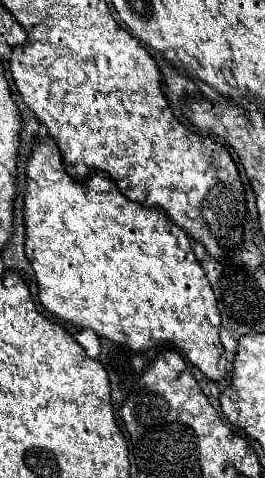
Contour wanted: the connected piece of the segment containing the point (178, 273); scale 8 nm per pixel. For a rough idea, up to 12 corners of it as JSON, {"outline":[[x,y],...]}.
{"outline":[[27,163],[25,253],[55,317],[227,377],[185,231],[109,173]]}

